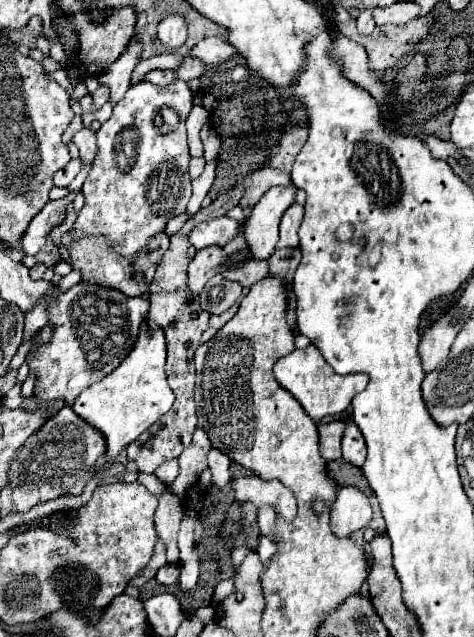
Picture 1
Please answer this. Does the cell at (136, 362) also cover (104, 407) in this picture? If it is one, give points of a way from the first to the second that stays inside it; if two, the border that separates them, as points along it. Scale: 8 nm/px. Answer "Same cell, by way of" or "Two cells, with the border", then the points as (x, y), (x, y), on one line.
Same cell, by way of (123, 383)

